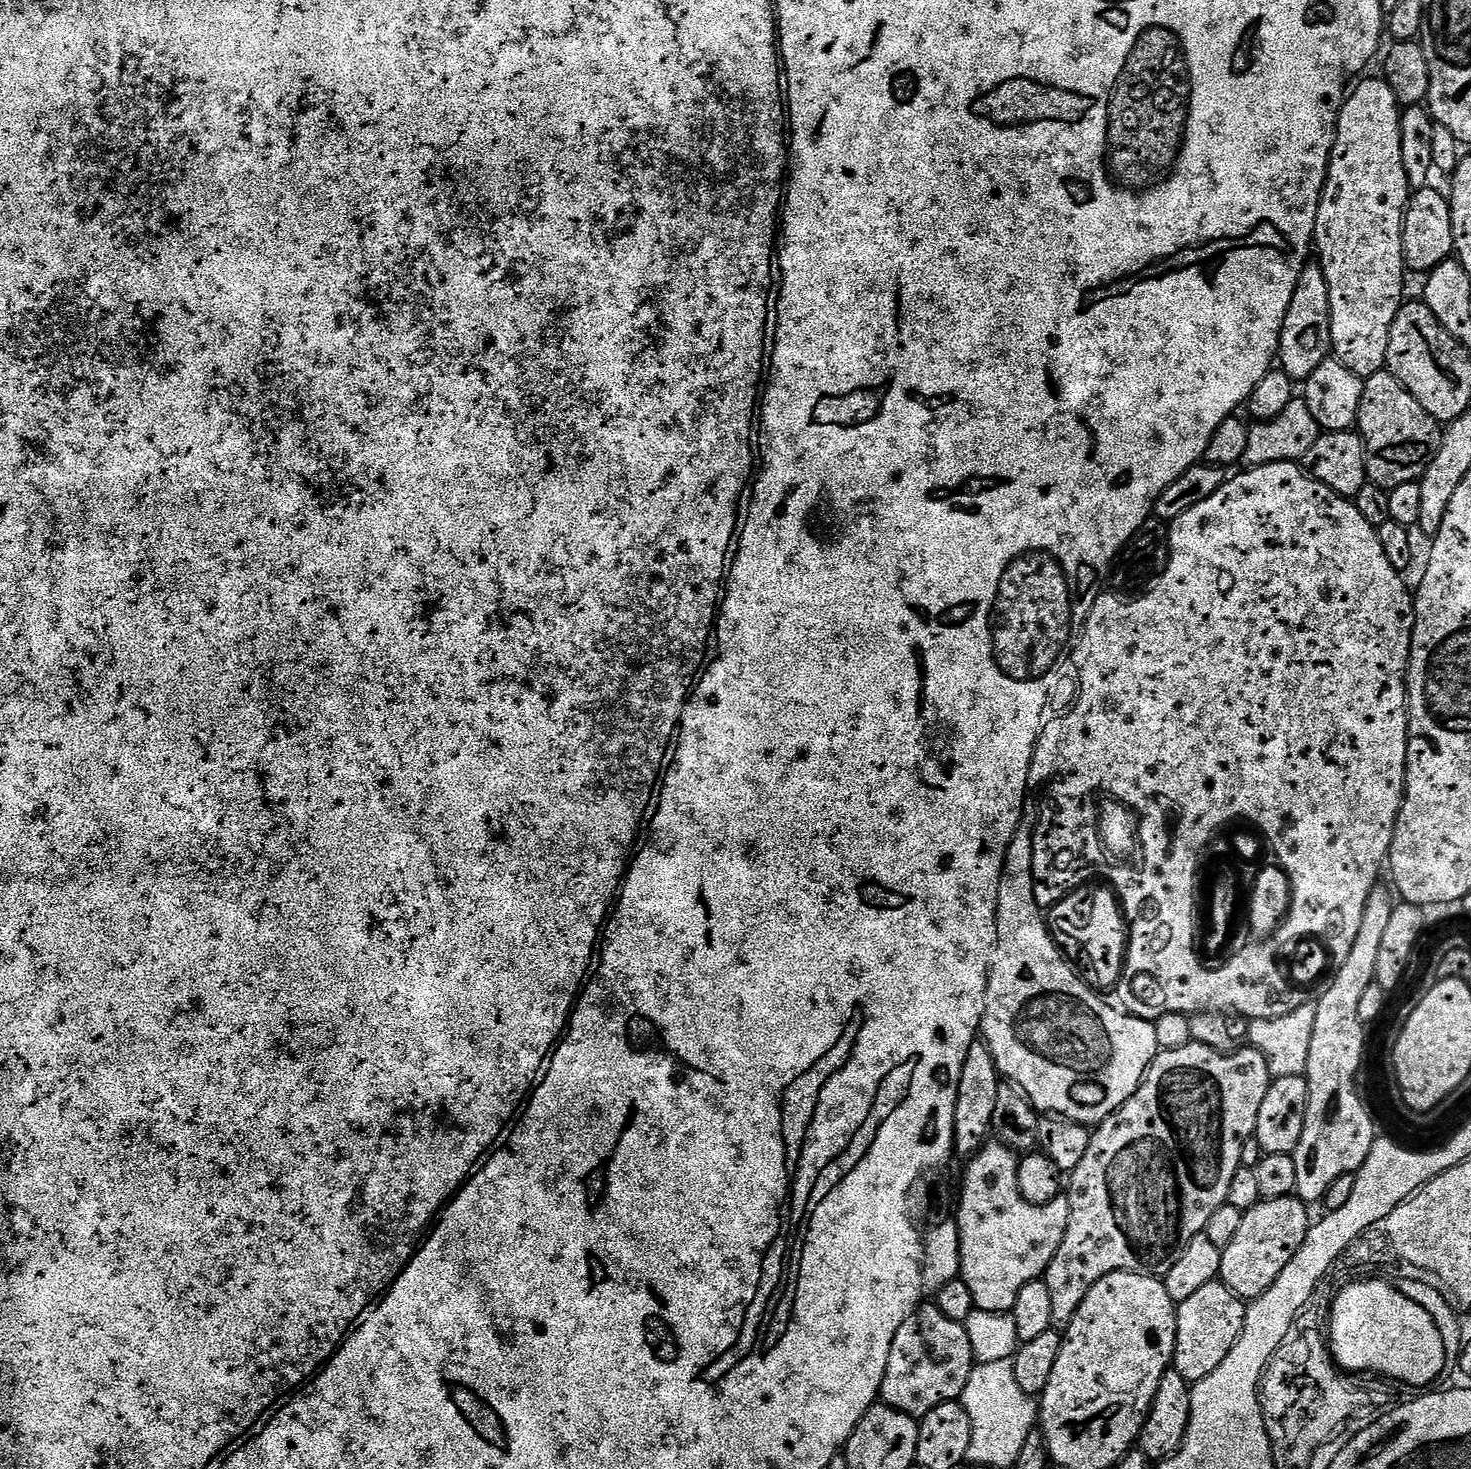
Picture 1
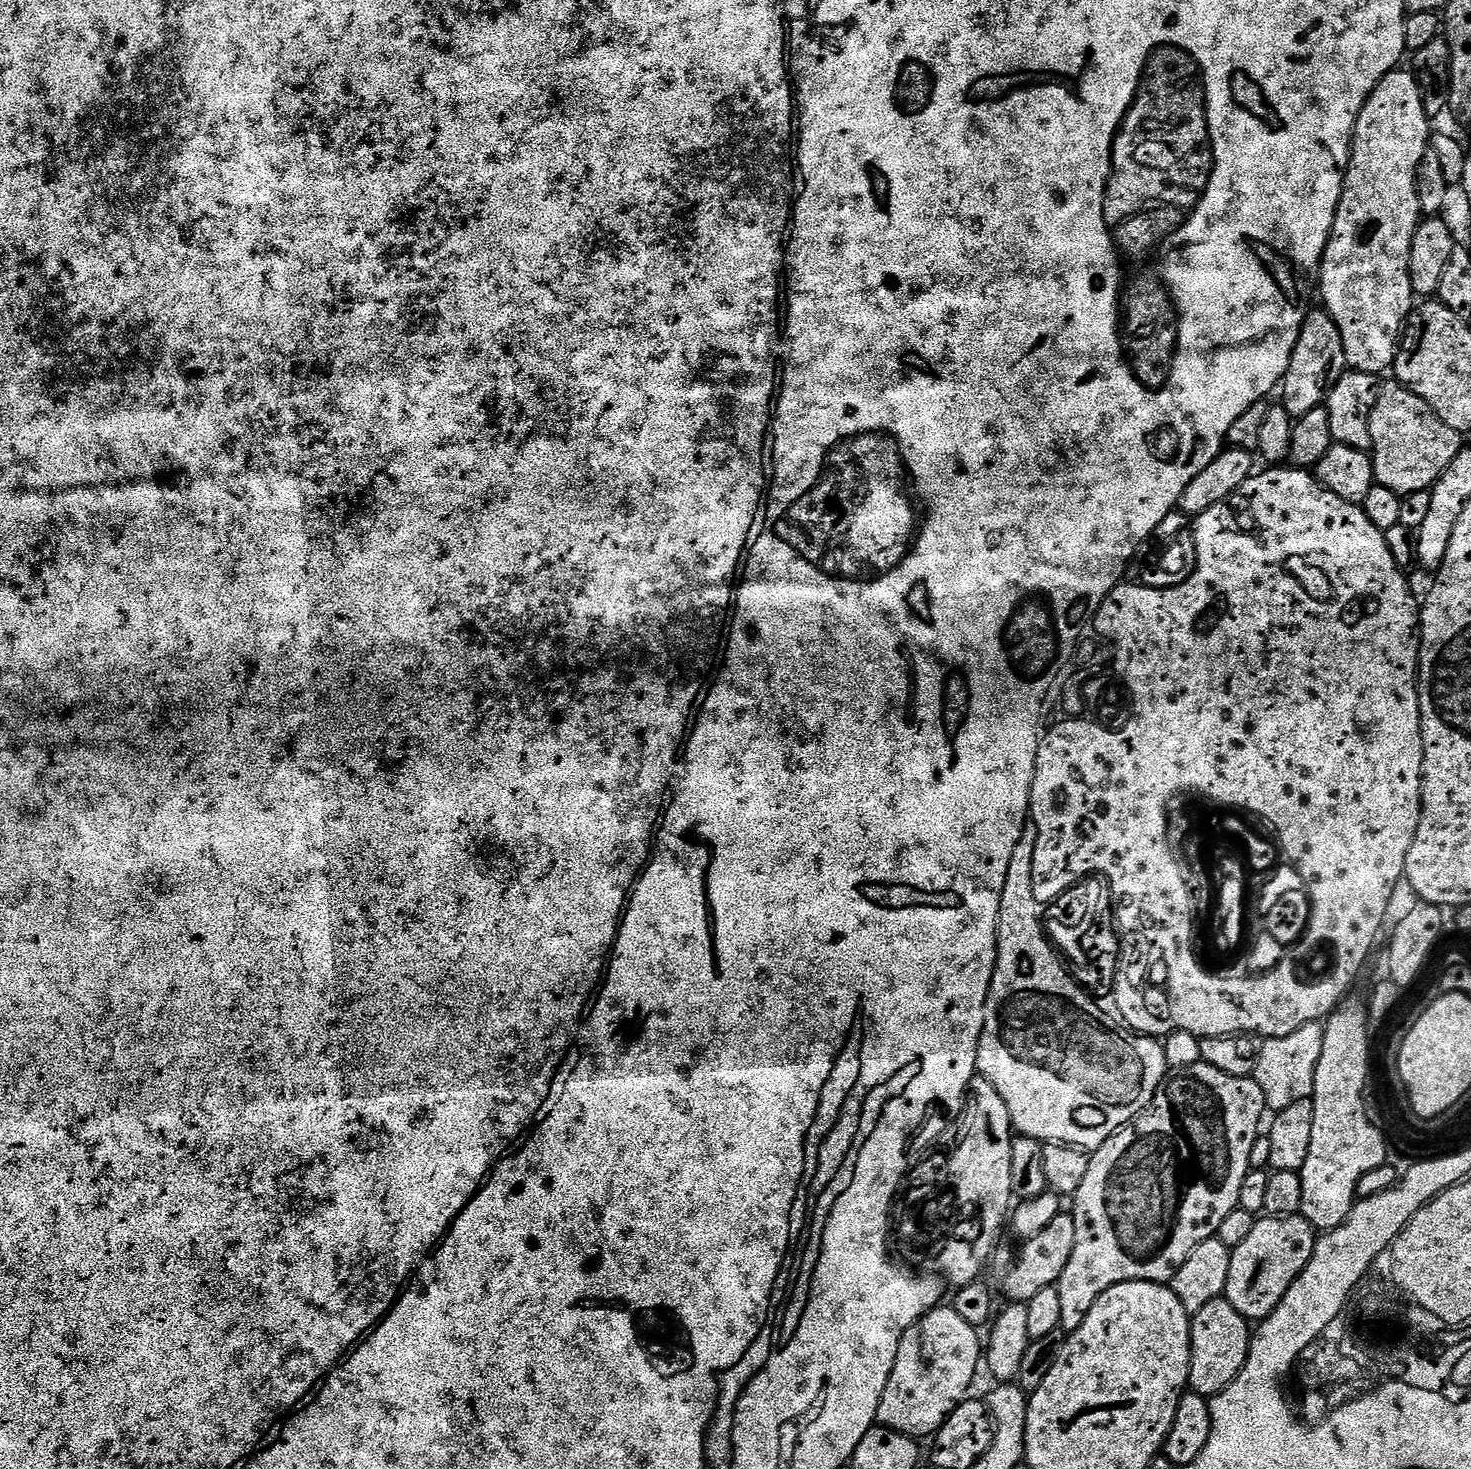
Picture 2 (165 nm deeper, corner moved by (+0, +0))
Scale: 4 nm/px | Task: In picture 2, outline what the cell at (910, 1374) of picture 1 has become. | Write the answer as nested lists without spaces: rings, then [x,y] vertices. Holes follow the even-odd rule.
[[[952,1306],[933,1308],[916,1320],[898,1342],[898,1358],[894,1358],[894,1370],[890,1370],[886,1390],[882,1390],[876,1424],[913,1438],[935,1437],[950,1413],[969,1399],[976,1371],[982,1368],[980,1335]]]

